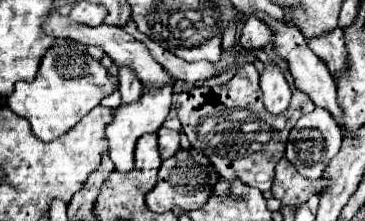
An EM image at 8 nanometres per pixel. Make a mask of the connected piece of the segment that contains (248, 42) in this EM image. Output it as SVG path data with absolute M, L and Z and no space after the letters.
M248 17L240 31L238 45L244 49L262 49L264 45L270 43L270 37L272 37L272 33L266 23L262 23L256 17Z

